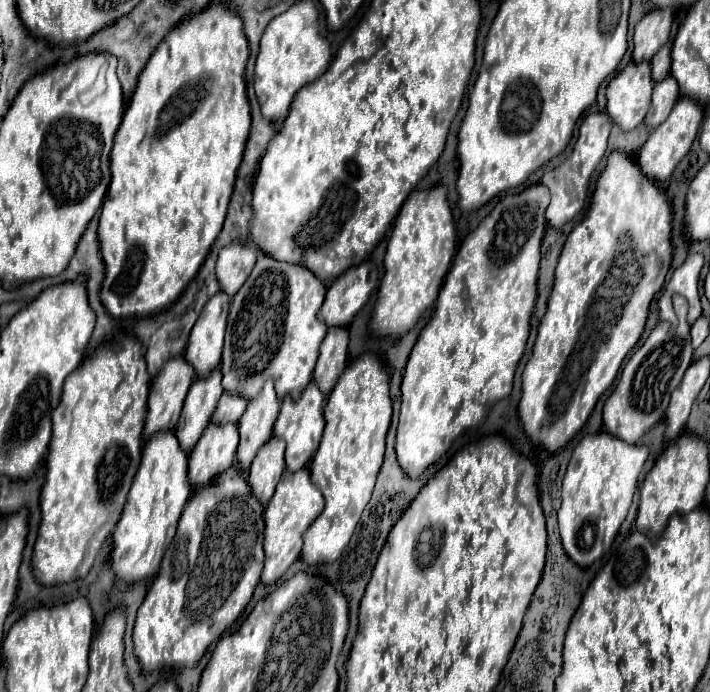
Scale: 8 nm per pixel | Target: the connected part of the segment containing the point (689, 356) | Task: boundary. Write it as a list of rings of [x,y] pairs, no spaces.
[[[675,298],[675,312],[679,312],[679,324],[671,328],[671,324],[659,322],[655,330],[649,334],[645,344],[631,356],[625,364],[615,392],[603,406],[603,426],[609,434],[625,440],[627,444],[635,444],[645,432],[649,432],[665,414],[671,392],[683,380],[685,370],[693,362],[693,348],[689,336],[687,322],[687,306],[685,300]]]

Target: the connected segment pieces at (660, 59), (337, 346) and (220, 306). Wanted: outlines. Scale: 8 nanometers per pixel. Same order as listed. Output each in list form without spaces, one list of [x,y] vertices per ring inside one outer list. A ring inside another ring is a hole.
[[[665,44],[665,48],[661,48],[653,58],[651,58],[651,66],[653,66],[653,80],[659,82],[665,76],[669,76],[669,64],[671,64],[671,44]]]
[[[329,328],[327,336],[321,344],[321,354],[313,372],[313,380],[321,388],[321,392],[329,394],[341,376],[347,364],[347,344],[349,334],[345,328]]]
[[[225,292],[213,296],[201,310],[201,316],[191,330],[185,360],[195,368],[197,376],[209,374],[221,362],[225,320],[229,318],[229,300],[231,298]]]

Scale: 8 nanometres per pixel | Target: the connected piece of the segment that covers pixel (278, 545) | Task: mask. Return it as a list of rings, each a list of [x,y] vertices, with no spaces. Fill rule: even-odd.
[[[309,466],[297,472],[285,472],[275,488],[275,494],[265,510],[265,568],[261,574],[263,584],[279,580],[287,568],[299,558],[303,548],[303,534],[321,514],[323,496],[309,476]]]

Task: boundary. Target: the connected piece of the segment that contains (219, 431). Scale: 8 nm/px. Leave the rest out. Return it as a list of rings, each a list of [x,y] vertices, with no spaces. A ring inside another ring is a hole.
[[[211,422],[189,456],[189,482],[207,486],[235,462],[239,434],[235,424]]]

